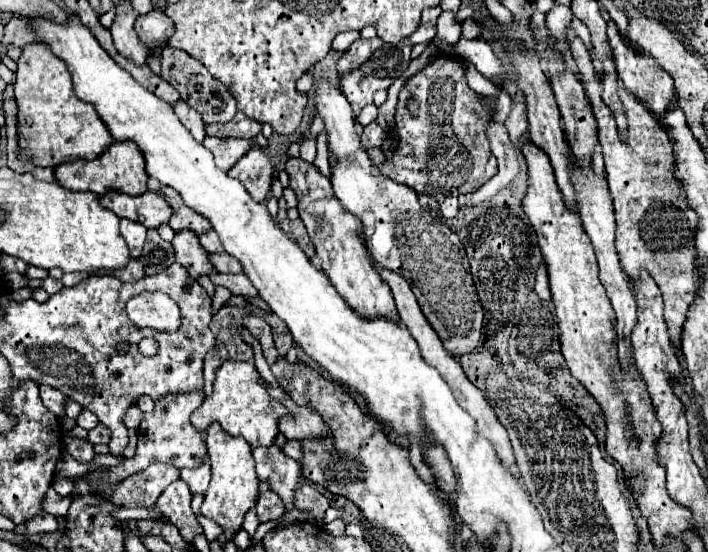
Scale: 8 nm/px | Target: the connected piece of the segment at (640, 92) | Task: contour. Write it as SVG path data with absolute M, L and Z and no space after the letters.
M602 7L602 17L606 19L608 23L608 43L610 43L610 49L614 53L614 63L616 63L616 71L618 71L618 77L622 79L624 87L630 89L632 95L638 95L638 99L642 99L646 103L646 107L656 115L656 117L662 117L670 105L670 101L674 99L676 91L674 91L674 81L670 75L666 75L666 71L660 67L658 61L654 61L654 57L646 55L644 51L640 51L638 47L632 47L624 41L624 37L620 35L616 23L610 19L608 11Z

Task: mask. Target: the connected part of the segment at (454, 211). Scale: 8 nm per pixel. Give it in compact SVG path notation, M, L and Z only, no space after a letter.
M446 197L440 205L440 213L444 219L452 219L458 215L458 199L456 197Z

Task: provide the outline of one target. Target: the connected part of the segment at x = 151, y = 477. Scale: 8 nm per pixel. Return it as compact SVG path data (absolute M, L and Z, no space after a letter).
M152 463L148 469L122 481L116 491L108 493L112 503L122 507L154 507L162 491L180 479L180 471L166 463Z

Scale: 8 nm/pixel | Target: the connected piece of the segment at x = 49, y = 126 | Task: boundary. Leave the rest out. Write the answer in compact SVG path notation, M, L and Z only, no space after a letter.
M40 43L22 51L16 71L18 101L18 157L30 159L40 167L58 167L64 161L96 159L114 139L90 103L80 101L72 91L72 77L66 63Z

